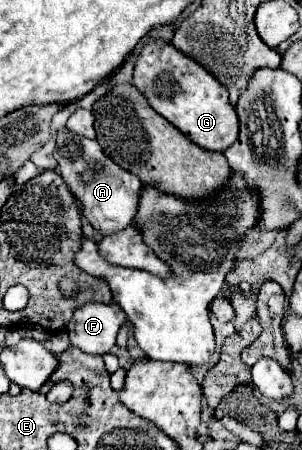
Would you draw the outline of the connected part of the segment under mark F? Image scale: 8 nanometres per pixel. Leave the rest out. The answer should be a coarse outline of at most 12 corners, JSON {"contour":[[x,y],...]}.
{"contour":[[85,304],[67,324],[87,354],[115,346],[125,314],[117,304]]}

